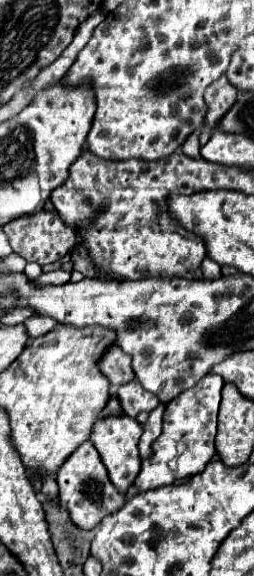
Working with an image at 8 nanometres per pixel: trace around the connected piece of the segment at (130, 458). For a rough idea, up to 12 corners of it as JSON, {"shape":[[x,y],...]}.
{"shape":[[100,417],[90,441],[110,481],[126,493],[136,479],[142,425]]}

